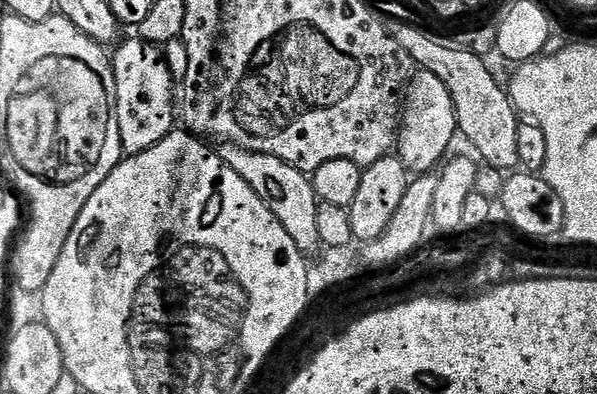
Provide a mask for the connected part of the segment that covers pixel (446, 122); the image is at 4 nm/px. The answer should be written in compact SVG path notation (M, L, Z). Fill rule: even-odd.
M419 69L411 77L404 95L404 109L396 143L397 157L401 158L407 171L418 176L425 175L447 157L446 149L453 144L457 134L458 121L448 88L444 88L444 84L432 76L432 72Z

